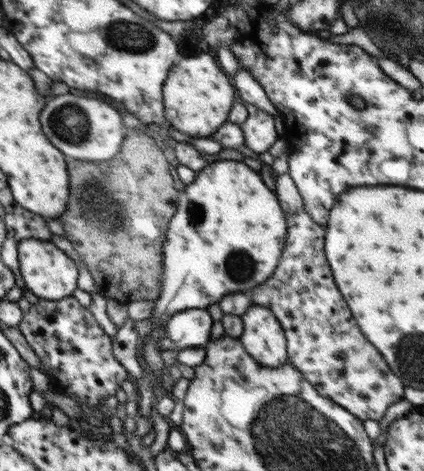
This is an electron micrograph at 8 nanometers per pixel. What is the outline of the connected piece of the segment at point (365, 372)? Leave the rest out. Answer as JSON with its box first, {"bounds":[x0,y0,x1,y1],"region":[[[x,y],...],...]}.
{"bounds":[252,210,404,421],"region":[[[295,210],[285,215],[287,222],[286,243],[274,273],[252,290],[252,302],[271,310],[280,322],[286,336],[286,349],[290,363],[303,374],[313,388],[325,398],[333,399],[339,406],[354,414],[362,421],[379,421],[387,408],[404,398],[404,382],[389,368],[382,354],[361,332],[347,302],[341,298],[331,268],[325,260],[323,240],[326,227],[315,223],[305,210]]]}

